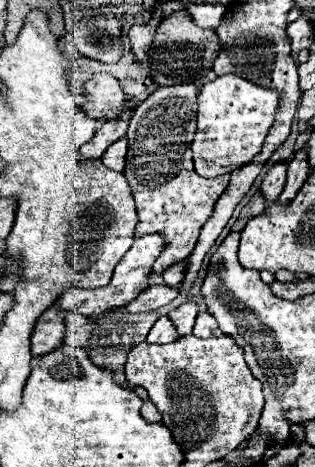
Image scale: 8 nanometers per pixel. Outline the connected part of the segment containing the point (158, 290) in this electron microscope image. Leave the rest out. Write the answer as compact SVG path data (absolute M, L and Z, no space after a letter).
M149 286L145 292L141 292L141 296L137 296L137 300L133 300L133 304L127 304L123 310L125 312L149 312L149 310L157 310L157 308L169 304L171 300L175 300L177 296L179 296L177 288Z

